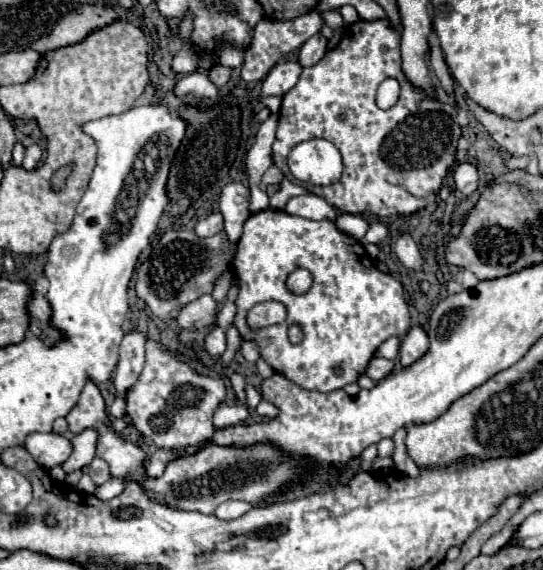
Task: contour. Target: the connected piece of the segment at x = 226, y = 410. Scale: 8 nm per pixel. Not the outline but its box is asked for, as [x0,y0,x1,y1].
[214,403,250,429]

